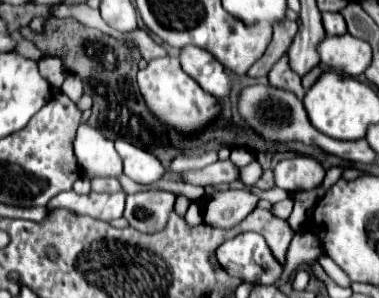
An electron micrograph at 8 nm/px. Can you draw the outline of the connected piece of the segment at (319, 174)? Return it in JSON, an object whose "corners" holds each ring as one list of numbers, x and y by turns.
{"corners":[[294,156,280,160,274,168,274,184,278,188,284,188,288,192,300,192,300,190,312,190,322,184,324,180,324,168,320,162,308,156]]}

